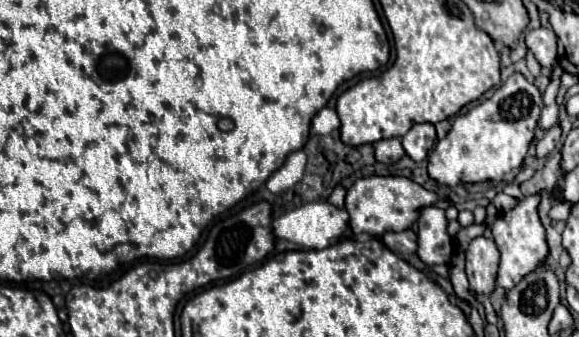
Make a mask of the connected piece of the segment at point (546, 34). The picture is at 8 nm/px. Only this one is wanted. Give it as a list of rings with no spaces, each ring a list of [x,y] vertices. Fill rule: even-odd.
[[[538,29],[538,31],[528,31],[526,37],[526,47],[534,53],[540,65],[552,67],[556,63],[556,35],[552,29]]]

